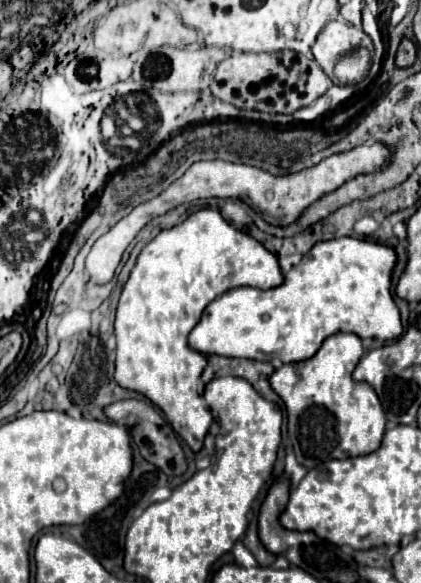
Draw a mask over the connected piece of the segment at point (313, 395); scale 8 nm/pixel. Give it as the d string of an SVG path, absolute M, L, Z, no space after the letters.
M337 332L323 342L313 358L283 364L271 376L273 390L285 402L291 446L297 462L305 468L315 468L335 458L363 456L379 448L385 432L383 406L369 384L351 378L361 356L361 338L357 334Z

